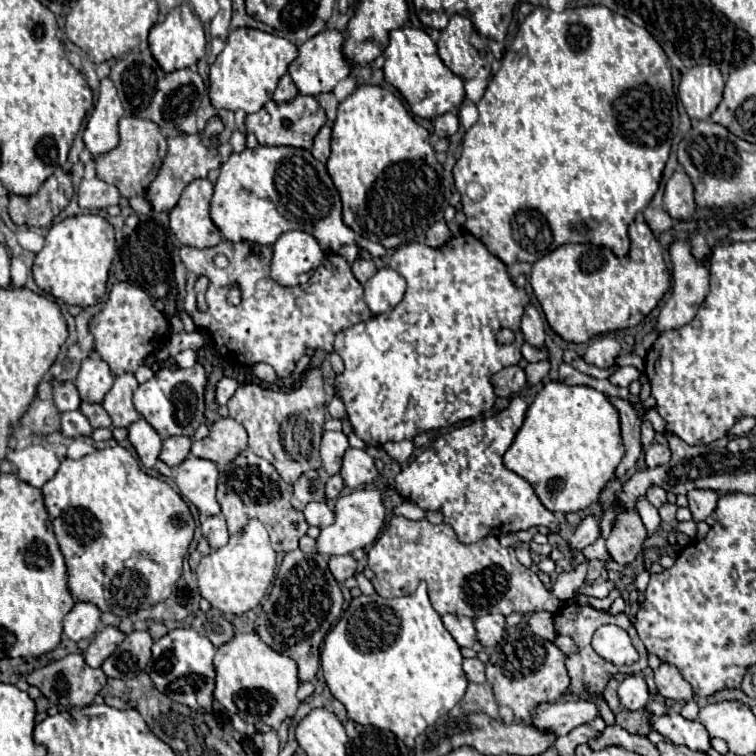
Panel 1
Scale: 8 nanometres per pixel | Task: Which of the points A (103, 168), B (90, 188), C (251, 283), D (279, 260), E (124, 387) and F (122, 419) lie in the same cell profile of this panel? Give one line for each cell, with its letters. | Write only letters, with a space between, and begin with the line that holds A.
A
B
C
D
E F

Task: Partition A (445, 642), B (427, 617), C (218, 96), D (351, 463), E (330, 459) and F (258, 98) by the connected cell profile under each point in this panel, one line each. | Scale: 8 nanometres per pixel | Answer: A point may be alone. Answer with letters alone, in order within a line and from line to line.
A B
C F
D
E

